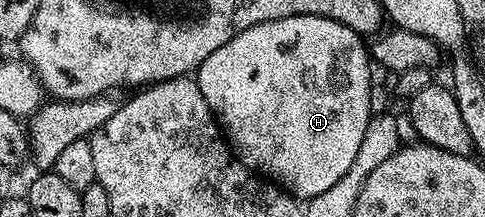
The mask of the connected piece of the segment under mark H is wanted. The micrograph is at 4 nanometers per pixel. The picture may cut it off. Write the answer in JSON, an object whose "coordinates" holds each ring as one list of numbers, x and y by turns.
{"coordinates":[[287,16,283,20,255,24,243,32,234,34,231,40,227,40,227,44,223,44,223,48,215,48,215,52,211,52,211,56,207,56,207,60,203,60,203,64,197,67,195,81,218,123,228,133,229,130,233,133,232,141,238,142,235,153,243,165,258,175,272,180,298,199,308,200,319,196,319,192,327,192,327,188,331,188,331,184,335,184,335,180,339,180,339,176,343,176,343,172,347,172,347,168,351,168,352,162,355,161,359,143,363,141,363,132,367,132,367,124,371,117,369,105,373,102,372,69,374,70,374,67,371,65,371,54,367,49,366,39,344,26,342,22,323,16]]}

